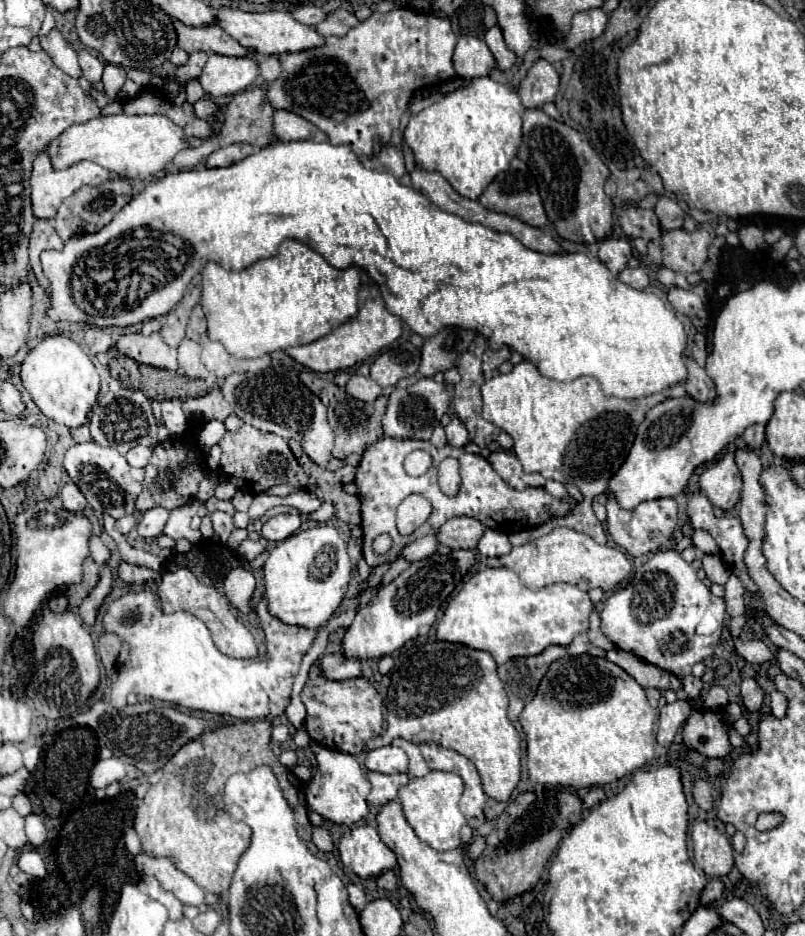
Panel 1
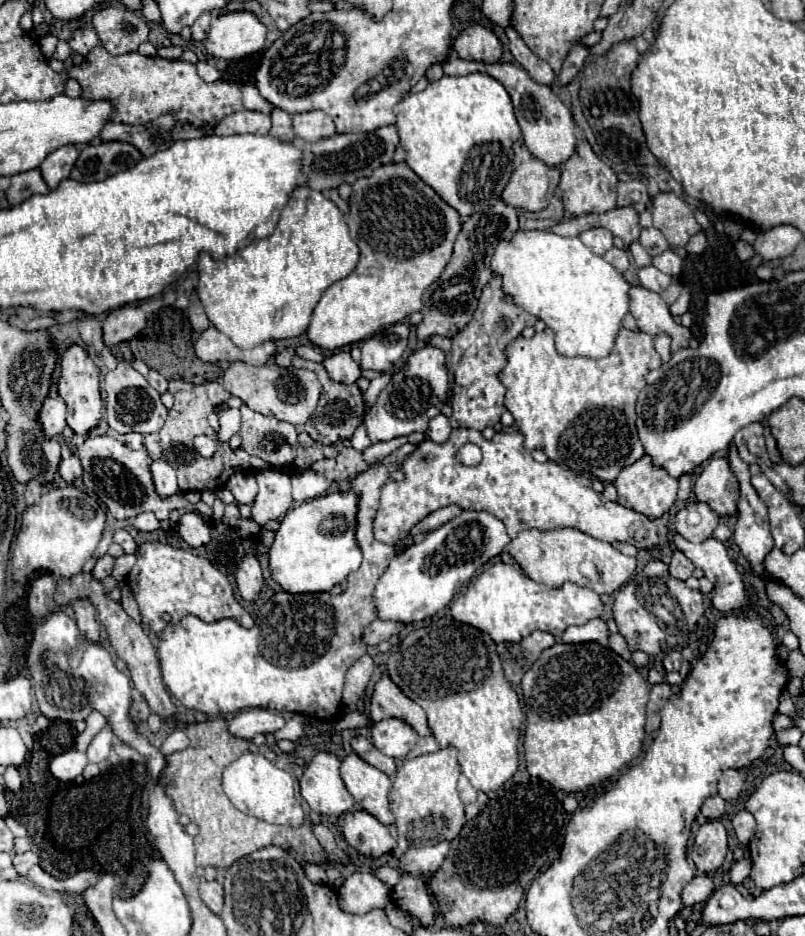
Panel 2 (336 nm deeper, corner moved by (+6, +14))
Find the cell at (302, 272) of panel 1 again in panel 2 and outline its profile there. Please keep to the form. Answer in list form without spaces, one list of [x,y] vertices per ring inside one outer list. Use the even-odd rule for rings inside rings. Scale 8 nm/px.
[[[297,189],[289,205],[281,211],[275,233],[267,239],[251,241],[245,249],[225,259],[211,259],[207,253],[199,255],[199,285],[197,295],[205,313],[221,333],[225,333],[237,347],[253,349],[263,341],[299,337],[311,321],[311,313],[319,303],[323,291],[335,281],[347,277],[359,261],[359,247],[349,235],[343,213],[323,193],[313,189]]]

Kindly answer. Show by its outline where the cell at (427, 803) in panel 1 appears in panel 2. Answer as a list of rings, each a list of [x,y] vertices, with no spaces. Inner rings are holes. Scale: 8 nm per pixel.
[[[447,747],[403,761],[401,769],[395,769],[395,773],[389,778],[393,779],[396,772],[389,803],[397,819],[397,843],[407,851],[411,847],[427,847],[437,845],[439,841],[455,839],[465,823],[463,803],[457,793],[457,777],[461,773],[457,751],[453,747]]]

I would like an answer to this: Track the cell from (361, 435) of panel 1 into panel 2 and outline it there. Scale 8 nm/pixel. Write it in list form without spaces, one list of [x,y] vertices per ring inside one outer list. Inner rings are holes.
[[[285,347],[283,351],[279,351],[279,353],[275,355],[275,363],[281,365],[281,367],[283,367],[283,365],[293,365],[293,367],[299,367],[299,369],[303,367],[303,369],[315,371],[317,377],[319,377],[319,381],[321,381],[321,385],[323,385],[319,405],[317,405],[317,409],[315,409],[311,421],[303,427],[303,429],[311,435],[311,439],[315,439],[315,441],[319,441],[319,443],[323,443],[323,445],[333,445],[333,443],[337,443],[339,439],[351,439],[351,435],[353,435],[355,429],[363,423],[363,417],[365,417],[365,401],[363,401],[363,393],[361,393],[361,389],[357,387],[357,383],[345,385],[345,383],[337,383],[337,381],[329,379],[329,375],[327,375],[327,371],[325,371],[323,365],[313,363],[313,361],[305,361],[303,357],[299,357],[299,355],[295,353],[293,347]]]

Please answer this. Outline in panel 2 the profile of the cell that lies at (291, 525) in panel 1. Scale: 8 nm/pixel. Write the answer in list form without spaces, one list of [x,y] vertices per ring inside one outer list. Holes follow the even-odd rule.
[[[275,469],[255,471],[259,493],[253,503],[251,517],[263,525],[269,519],[281,519],[291,507],[291,477]]]

